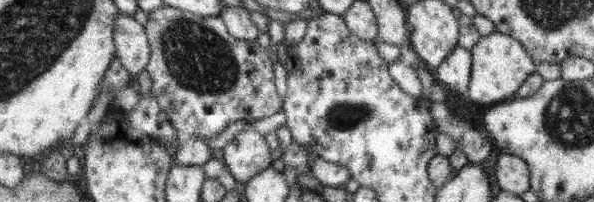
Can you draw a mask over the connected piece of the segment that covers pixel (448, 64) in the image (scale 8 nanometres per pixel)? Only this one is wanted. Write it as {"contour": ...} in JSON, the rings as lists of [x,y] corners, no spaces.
{"contour":[[[457,45],[432,74],[440,86],[465,93],[470,83],[472,62],[471,51]]]}

